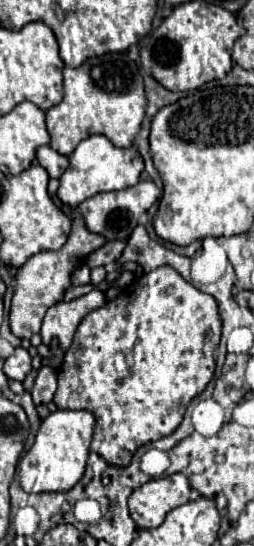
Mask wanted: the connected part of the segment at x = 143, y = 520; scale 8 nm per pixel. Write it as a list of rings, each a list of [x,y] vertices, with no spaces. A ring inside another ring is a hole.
[[[183,473],[151,479],[129,497],[131,519],[143,529],[159,527],[171,509],[185,505],[189,499],[191,487]]]

